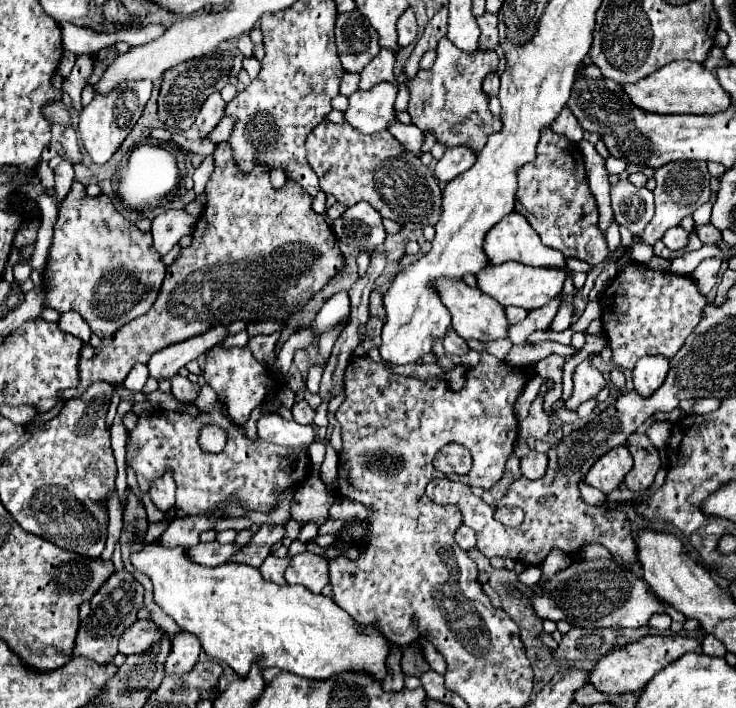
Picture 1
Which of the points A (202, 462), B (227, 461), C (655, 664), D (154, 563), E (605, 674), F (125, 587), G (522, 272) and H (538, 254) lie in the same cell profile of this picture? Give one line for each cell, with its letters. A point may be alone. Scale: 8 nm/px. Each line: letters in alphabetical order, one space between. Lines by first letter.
A B
C E
D
F
G
H

